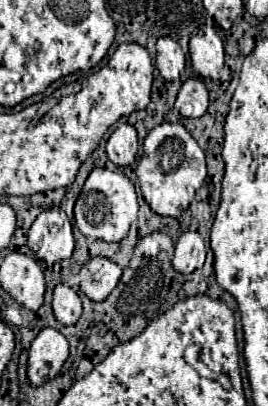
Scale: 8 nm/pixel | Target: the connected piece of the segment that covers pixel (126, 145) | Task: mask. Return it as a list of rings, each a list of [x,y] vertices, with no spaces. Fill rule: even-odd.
[[[119,125],[107,141],[107,155],[119,167],[131,165],[137,157],[137,149],[137,131],[133,125]]]

